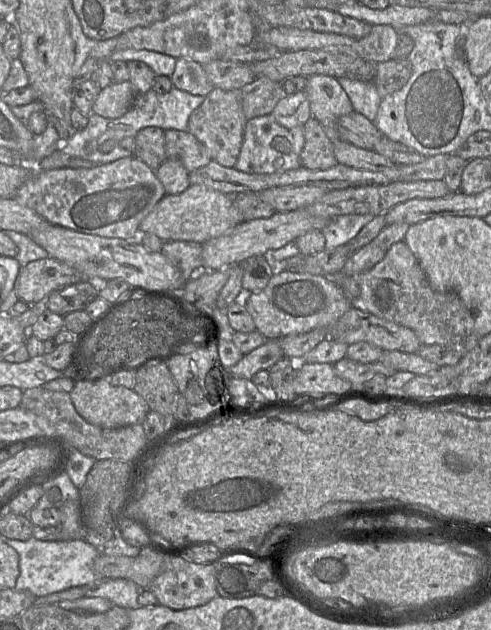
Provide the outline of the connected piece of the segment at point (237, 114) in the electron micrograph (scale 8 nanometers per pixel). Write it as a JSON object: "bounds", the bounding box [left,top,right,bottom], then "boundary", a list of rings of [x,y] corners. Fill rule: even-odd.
{"bounds":[187,87,246,168],"boundary":[[[215,87],[204,97],[203,103],[191,113],[187,131],[207,148],[213,161],[232,168],[240,154],[246,121],[240,90],[224,90]]]}

